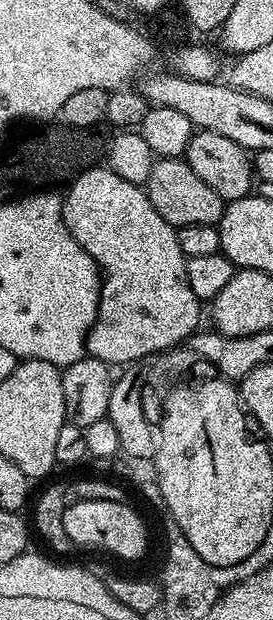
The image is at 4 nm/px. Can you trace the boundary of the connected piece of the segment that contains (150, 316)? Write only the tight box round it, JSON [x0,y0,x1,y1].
[63,166,202,366]

